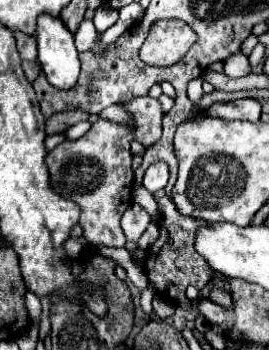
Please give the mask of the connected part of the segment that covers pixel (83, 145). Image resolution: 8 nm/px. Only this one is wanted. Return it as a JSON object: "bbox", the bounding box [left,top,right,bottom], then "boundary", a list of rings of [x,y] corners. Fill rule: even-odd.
{"bbox":[47,95,163,247],"boundary":[[[145,95],[141,99],[129,99],[129,103],[121,103],[123,109],[133,117],[133,127],[127,123],[115,123],[109,119],[99,119],[97,123],[91,125],[91,129],[77,141],[63,141],[57,145],[47,157],[47,169],[49,169],[49,181],[53,185],[53,191],[57,191],[61,197],[73,201],[81,209],[79,225],[83,227],[83,237],[91,245],[105,245],[105,247],[123,247],[125,245],[125,235],[119,225],[123,213],[127,207],[133,203],[131,191],[133,191],[133,169],[131,169],[131,143],[137,141],[143,147],[153,147],[161,139],[161,119],[163,119],[163,109],[157,99]]]}

